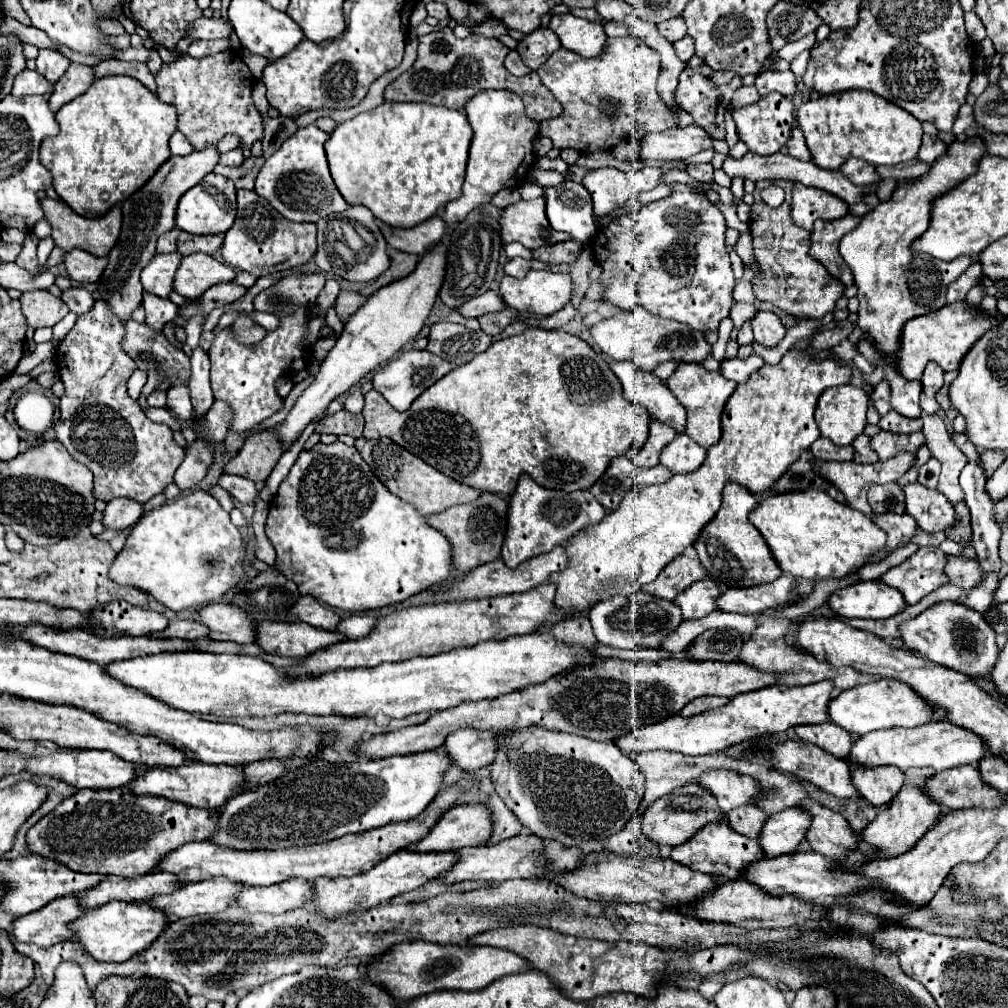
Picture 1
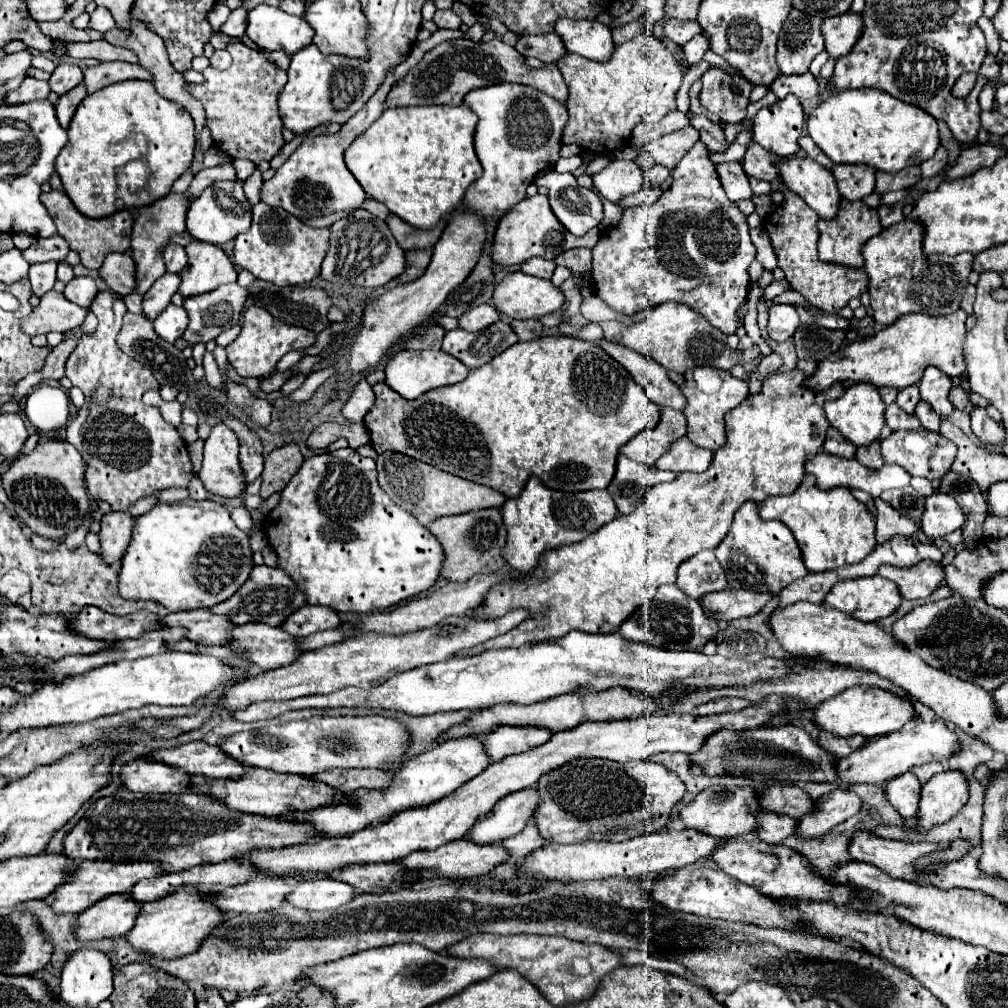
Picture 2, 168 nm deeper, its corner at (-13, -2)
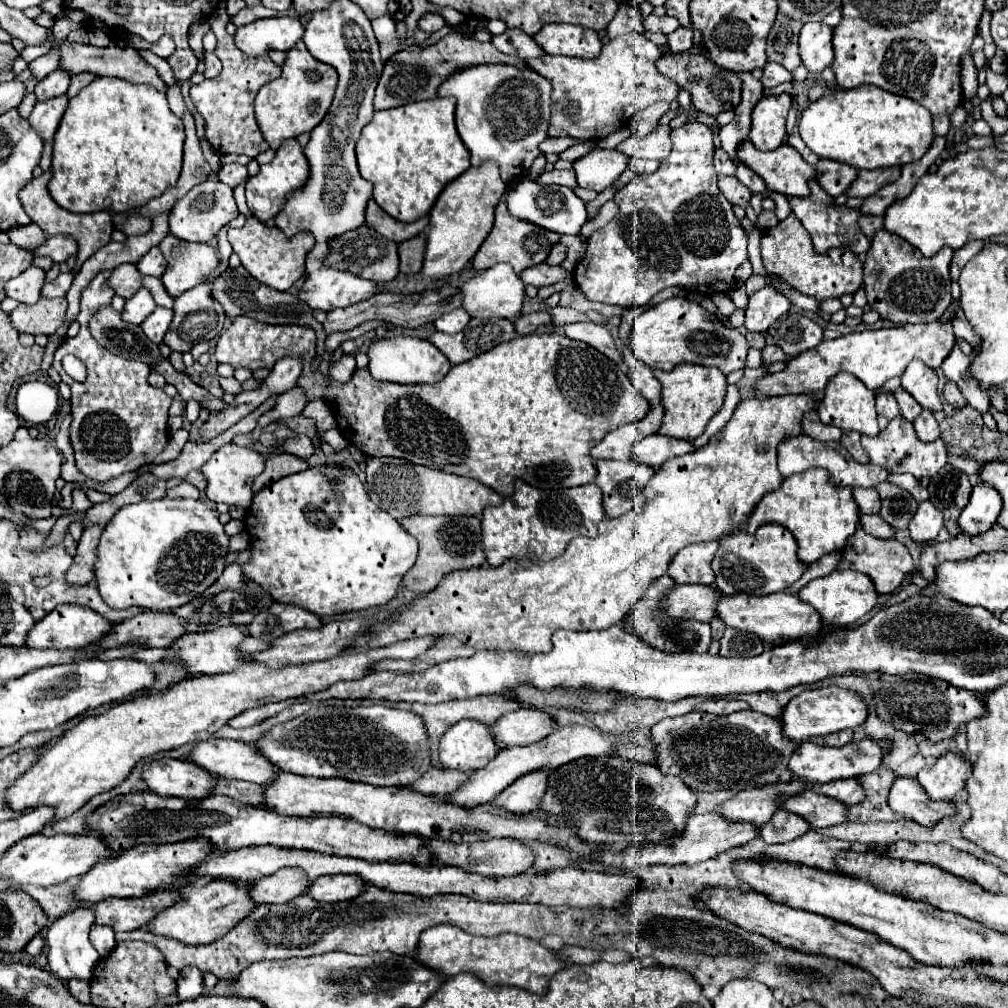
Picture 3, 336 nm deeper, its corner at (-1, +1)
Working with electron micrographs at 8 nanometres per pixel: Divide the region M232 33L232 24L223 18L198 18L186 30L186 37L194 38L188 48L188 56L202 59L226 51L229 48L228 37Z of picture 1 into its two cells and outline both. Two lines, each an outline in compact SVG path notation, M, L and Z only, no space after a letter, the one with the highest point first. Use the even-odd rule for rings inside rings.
M201 17L191 23L186 30L186 37L202 40L228 39L234 33L232 24L223 18Z
M194 39L190 44L188 56L202 59L213 56L218 52L226 51L229 48L228 39L202 40Z

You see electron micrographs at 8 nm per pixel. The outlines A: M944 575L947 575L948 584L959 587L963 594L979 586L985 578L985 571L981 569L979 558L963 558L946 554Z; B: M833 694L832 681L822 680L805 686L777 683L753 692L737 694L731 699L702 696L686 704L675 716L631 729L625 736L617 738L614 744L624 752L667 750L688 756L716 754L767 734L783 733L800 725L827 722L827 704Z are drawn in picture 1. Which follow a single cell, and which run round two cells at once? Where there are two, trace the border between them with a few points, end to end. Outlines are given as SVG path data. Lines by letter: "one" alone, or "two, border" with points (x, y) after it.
A: one
B: two, border (730, 700), (722, 706), (707, 709), (695, 715), (684, 716), (678, 714)

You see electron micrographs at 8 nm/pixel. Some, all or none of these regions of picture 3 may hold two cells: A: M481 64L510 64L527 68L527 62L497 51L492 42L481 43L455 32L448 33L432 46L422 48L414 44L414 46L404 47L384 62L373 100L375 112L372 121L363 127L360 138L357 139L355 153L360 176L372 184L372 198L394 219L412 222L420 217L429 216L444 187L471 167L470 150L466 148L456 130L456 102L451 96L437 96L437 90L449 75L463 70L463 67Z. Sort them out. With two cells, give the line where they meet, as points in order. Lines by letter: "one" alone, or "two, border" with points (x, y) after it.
A: two, border (437, 96), (406, 103), (375, 111)

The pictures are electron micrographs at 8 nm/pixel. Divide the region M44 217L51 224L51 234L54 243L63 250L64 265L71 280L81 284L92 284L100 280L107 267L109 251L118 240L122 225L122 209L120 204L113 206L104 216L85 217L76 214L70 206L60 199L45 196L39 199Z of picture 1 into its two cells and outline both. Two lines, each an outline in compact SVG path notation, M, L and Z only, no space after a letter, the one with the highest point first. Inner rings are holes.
M45 196L39 199L39 205L43 209L44 217L51 224L51 234L54 243L58 248L66 252L74 249L85 250L94 256L108 257L109 251L115 246L118 240L122 225L122 209L120 204L113 206L104 216L85 217L76 214L70 206L60 199Z
M81 249L65 254L64 265L68 277L84 285L99 281L107 267L108 257L94 256Z

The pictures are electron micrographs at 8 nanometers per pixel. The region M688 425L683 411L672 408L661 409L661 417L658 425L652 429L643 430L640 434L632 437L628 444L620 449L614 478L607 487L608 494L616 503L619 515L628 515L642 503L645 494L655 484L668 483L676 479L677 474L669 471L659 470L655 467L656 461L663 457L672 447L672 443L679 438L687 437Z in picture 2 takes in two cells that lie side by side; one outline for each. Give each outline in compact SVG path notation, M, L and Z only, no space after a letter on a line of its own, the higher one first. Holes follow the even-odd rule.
M663 408L658 425L633 436L620 449L620 453L635 462L655 467L656 461L670 450L672 443L687 437L687 432L688 425L683 411Z
M618 455L614 478L607 487L608 494L616 503L619 515L628 515L642 503L645 494L655 484L668 483L676 479L677 474L659 470Z

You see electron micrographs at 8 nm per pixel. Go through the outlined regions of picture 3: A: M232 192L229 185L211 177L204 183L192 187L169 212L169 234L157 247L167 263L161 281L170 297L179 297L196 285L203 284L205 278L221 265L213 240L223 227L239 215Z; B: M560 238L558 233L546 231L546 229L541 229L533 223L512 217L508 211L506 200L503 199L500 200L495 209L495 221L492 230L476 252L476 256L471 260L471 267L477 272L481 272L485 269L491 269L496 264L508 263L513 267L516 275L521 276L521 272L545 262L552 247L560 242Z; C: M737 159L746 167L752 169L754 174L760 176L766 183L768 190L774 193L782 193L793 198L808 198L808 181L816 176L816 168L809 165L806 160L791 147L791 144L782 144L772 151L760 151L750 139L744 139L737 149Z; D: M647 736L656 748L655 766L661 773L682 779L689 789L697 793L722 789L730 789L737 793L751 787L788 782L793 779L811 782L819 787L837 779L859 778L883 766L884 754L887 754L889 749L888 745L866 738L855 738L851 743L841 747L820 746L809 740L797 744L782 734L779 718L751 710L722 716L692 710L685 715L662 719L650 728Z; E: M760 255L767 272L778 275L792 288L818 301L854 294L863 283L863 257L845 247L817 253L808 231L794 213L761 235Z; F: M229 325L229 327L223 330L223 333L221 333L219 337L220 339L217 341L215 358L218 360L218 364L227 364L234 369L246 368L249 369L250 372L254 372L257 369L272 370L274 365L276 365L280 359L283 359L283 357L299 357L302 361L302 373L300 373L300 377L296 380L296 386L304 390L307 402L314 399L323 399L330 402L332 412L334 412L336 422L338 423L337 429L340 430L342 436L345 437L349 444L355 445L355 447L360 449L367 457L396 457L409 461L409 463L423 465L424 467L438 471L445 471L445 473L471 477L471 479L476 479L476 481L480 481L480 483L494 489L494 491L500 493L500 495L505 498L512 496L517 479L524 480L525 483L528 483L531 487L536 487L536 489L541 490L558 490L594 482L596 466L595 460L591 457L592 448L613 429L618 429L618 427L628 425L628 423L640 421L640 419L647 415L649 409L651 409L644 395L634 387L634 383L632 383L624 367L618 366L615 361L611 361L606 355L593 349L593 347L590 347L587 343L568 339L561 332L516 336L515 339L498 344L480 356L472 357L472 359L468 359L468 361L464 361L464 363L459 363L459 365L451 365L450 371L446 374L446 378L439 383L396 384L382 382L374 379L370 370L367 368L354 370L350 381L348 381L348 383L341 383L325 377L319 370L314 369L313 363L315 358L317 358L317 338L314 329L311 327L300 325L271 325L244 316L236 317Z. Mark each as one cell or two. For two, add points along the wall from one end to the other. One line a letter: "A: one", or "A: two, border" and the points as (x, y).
A: two, border (169, 234), (188, 241), (212, 243)
B: one
C: one
D: two, border (798, 744), (787, 764), (794, 778)
E: one
F: one

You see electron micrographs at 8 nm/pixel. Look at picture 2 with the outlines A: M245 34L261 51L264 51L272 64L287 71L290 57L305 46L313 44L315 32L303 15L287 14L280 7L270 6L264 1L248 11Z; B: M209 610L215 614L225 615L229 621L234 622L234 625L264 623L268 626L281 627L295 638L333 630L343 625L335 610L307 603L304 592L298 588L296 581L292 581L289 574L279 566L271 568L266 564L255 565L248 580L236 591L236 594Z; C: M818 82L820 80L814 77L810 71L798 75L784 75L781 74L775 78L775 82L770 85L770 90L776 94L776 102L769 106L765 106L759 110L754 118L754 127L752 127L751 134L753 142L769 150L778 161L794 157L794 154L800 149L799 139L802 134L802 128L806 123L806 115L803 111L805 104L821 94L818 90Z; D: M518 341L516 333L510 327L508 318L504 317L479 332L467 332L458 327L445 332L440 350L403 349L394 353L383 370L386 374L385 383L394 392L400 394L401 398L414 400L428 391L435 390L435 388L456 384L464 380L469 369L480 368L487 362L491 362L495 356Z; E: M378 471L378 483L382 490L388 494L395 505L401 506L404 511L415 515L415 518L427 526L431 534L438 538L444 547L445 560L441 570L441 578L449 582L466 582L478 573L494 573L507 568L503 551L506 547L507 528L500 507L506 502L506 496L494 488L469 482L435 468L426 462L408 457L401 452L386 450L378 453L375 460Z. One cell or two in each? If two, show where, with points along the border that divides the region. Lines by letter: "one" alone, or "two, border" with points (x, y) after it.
A: two, border (264, 51), (280, 50), (289, 57)
B: two, border (307, 603), (296, 609), (281, 626)
C: two, border (778, 99), (792, 93), (804, 102)
D: two, border (440, 349), (450, 353), (469, 368)
E: two, border (499, 508), (483, 507), (462, 513), (441, 515), (427, 526)

